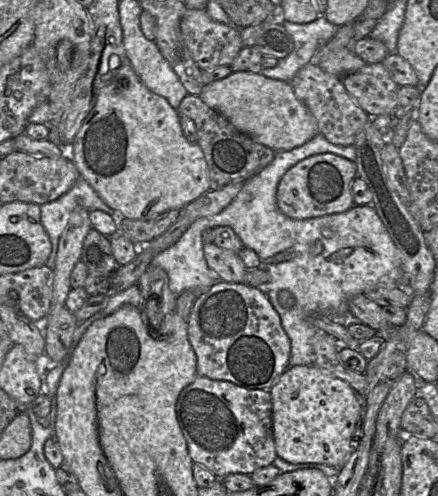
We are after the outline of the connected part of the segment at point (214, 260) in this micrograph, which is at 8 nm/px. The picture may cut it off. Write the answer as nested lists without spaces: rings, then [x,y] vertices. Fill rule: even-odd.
[[[214,243],[203,245],[204,257],[218,279],[226,283],[245,283],[247,268],[237,253]]]

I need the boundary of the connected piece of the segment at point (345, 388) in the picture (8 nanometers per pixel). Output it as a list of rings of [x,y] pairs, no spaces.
[[[315,365],[289,367],[269,390],[276,454],[291,464],[323,464],[342,468],[355,445],[363,399],[344,380]]]

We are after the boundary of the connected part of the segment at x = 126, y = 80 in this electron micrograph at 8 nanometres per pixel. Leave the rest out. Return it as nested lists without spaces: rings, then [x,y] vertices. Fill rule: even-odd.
[[[122,60],[119,67],[112,73],[112,81],[112,83],[106,84],[99,91],[93,108],[84,120],[72,144],[69,147],[64,147],[67,149],[68,155],[75,163],[80,177],[88,182],[88,184],[104,201],[104,203],[112,208],[119,218],[125,218],[129,220],[150,220],[170,210],[181,210],[186,205],[209,191],[209,175],[205,156],[197,143],[190,143],[185,138],[181,128],[180,116],[177,112],[177,109],[174,109],[164,97],[151,92],[141,82],[132,65],[125,65],[123,64]]]

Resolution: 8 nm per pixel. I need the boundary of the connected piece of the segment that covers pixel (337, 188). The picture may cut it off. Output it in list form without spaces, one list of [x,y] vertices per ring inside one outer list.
[[[332,153],[312,155],[282,176],[276,192],[277,206],[286,216],[299,220],[345,212],[355,205],[351,186],[356,177],[355,161]]]

